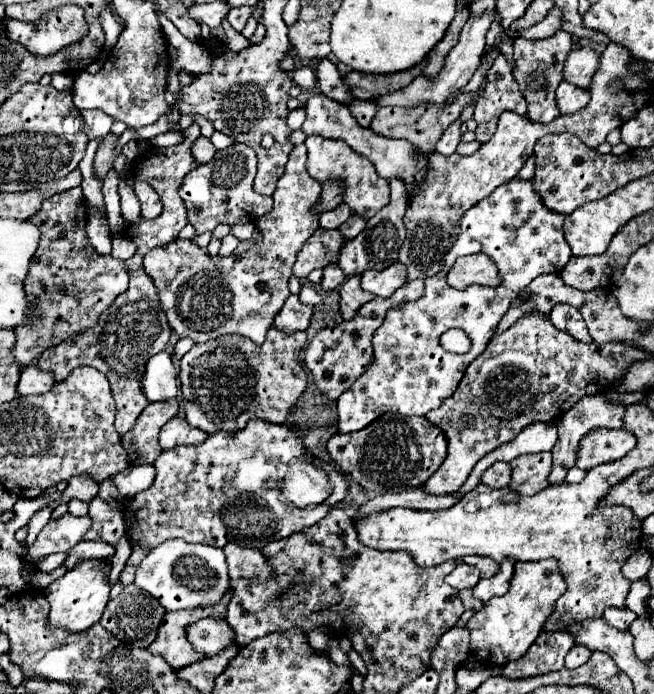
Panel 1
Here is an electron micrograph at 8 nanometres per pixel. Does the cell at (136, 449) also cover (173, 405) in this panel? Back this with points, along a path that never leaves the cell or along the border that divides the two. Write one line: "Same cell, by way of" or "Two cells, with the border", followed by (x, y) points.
Same cell, by way of (141, 440)

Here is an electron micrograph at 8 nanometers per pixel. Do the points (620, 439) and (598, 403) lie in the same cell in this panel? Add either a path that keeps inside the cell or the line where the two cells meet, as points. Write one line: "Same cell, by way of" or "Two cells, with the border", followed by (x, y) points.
Two cells, with the border (576, 465), (577, 448), (579, 442), (581, 441), (581, 438), (587, 432), (593, 431), (597, 428), (619, 429), (623, 427)

